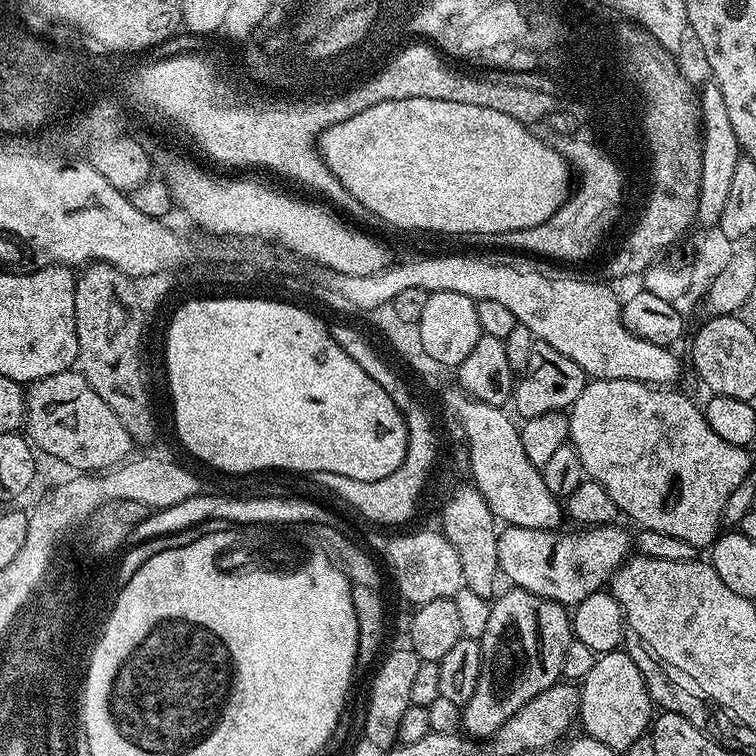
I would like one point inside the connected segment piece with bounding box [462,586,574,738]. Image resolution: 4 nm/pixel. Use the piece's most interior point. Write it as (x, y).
(521, 650)

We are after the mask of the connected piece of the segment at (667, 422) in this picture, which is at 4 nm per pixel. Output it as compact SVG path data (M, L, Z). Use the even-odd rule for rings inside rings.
M593 379L584 386L582 394L568 410L569 441L572 447L578 450L578 458L582 458L585 477L598 482L598 486L602 486L602 490L606 490L606 494L610 494L610 498L614 498L617 509L623 515L625 512L636 523L636 526L662 530L662 534L682 538L682 542L690 542L690 546L694 546L697 550L704 550L716 541L722 531L720 512L726 506L726 498L730 494L734 494L734 490L739 484L745 483L749 479L748 471L752 468L752 456L747 447L730 444L718 436L709 426L701 407L699 405L697 407L686 395L676 392L676 390L634 382L632 379Z

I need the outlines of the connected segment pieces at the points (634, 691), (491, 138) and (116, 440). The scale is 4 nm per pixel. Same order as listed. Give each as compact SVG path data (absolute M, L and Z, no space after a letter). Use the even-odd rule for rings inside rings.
M617 650L597 655L590 674L586 674L579 689L579 727L584 727L583 731L587 735L610 746L617 754L623 754L630 746L634 746L634 742L638 742L640 736L649 731L654 719L652 696L638 666L634 666L627 651Z
M406 98L405 100L387 100L386 102L378 102L374 106L369 108L361 108L359 110L353 111L350 118L346 118L342 122L330 125L329 128L325 128L323 132L320 133L318 137L318 147L320 150L320 157L324 160L324 165L331 170L334 174L334 178L338 178L338 182L342 182L346 186L346 190L350 194L354 194L354 198L358 198L360 203L360 208L365 212L372 212L376 215L377 221L383 222L385 220L388 224L393 224L396 228L410 228L409 230L415 230L417 232L424 233L437 233L444 234L444 232L449 232L452 236L500 236L503 237L509 232L521 232L527 228L533 228L538 226L542 222L546 222L546 218L550 218L554 213L559 210L563 204L565 204L570 195L570 184L568 188L568 172L570 173L569 161L565 160L561 153L557 152L555 147L549 143L547 139L539 138L531 132L533 130L527 123L515 120L510 116L509 113L504 113L502 110L492 110L486 109L482 106L470 106L466 102L450 102L449 100L443 100L442 98Z
M80 370L36 381L27 389L26 399L26 436L41 453L67 462L80 473L103 473L129 459L128 451L134 448L132 436Z

